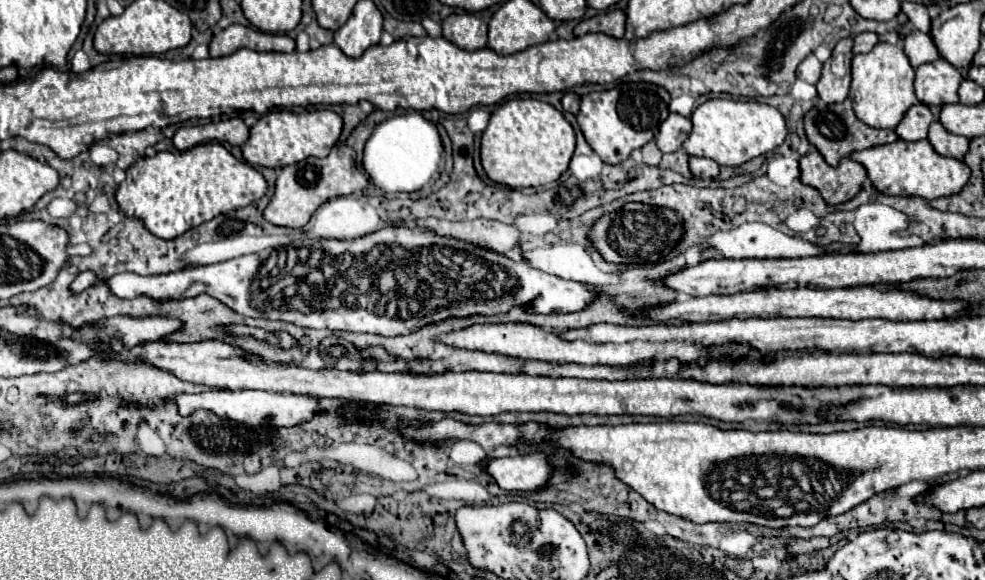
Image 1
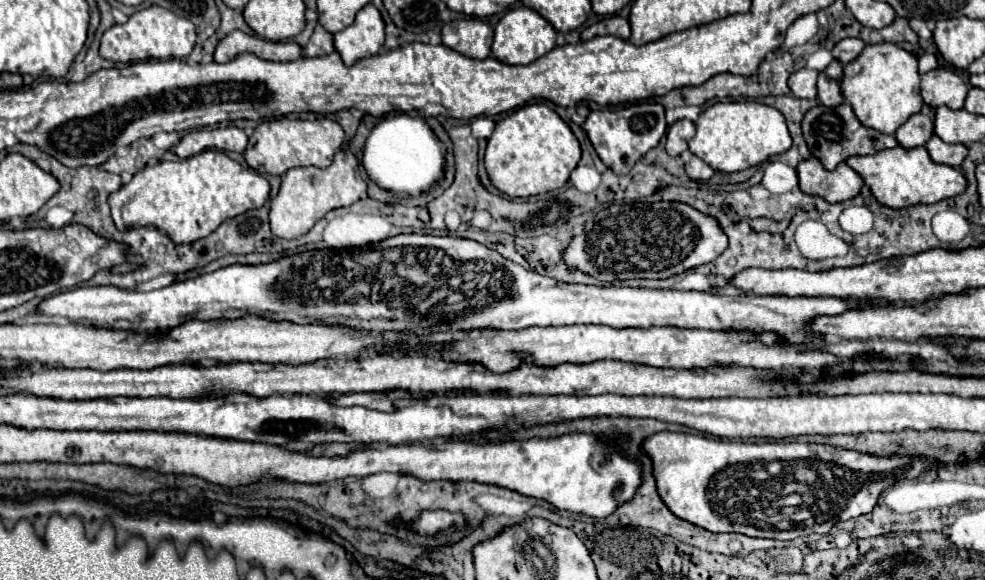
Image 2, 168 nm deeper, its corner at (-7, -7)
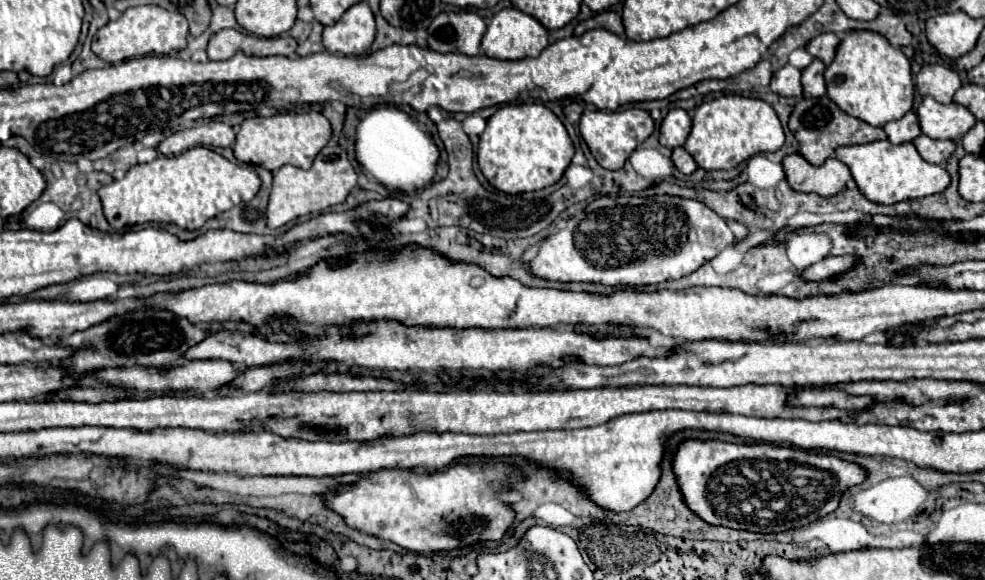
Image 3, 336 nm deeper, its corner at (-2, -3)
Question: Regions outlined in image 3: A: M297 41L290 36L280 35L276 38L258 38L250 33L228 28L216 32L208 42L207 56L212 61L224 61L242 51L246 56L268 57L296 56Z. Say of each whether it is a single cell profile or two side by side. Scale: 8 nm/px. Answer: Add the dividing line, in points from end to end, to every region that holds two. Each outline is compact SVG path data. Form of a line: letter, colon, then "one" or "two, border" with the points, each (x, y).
A: one

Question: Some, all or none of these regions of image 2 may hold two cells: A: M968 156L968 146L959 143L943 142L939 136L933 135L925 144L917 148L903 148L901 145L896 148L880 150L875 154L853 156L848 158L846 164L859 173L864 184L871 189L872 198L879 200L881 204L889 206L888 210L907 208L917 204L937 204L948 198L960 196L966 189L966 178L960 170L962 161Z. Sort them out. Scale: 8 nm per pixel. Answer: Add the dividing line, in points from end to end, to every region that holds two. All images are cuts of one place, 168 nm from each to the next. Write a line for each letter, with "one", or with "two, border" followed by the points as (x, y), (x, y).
A: two, border (925, 146), (928, 155), (934, 161), (959, 168)

